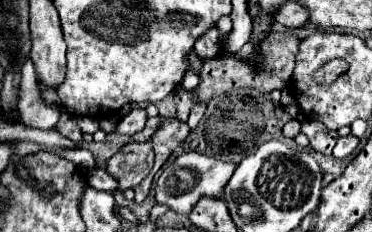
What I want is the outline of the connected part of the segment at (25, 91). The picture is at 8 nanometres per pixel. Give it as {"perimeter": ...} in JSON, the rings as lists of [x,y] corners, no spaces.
{"perimeter":[[[31,59],[23,63],[23,77],[21,77],[21,99],[19,99],[19,115],[21,121],[29,127],[39,129],[53,129],[59,121],[59,111],[51,109],[43,103],[41,91],[37,87],[35,65]]]}

